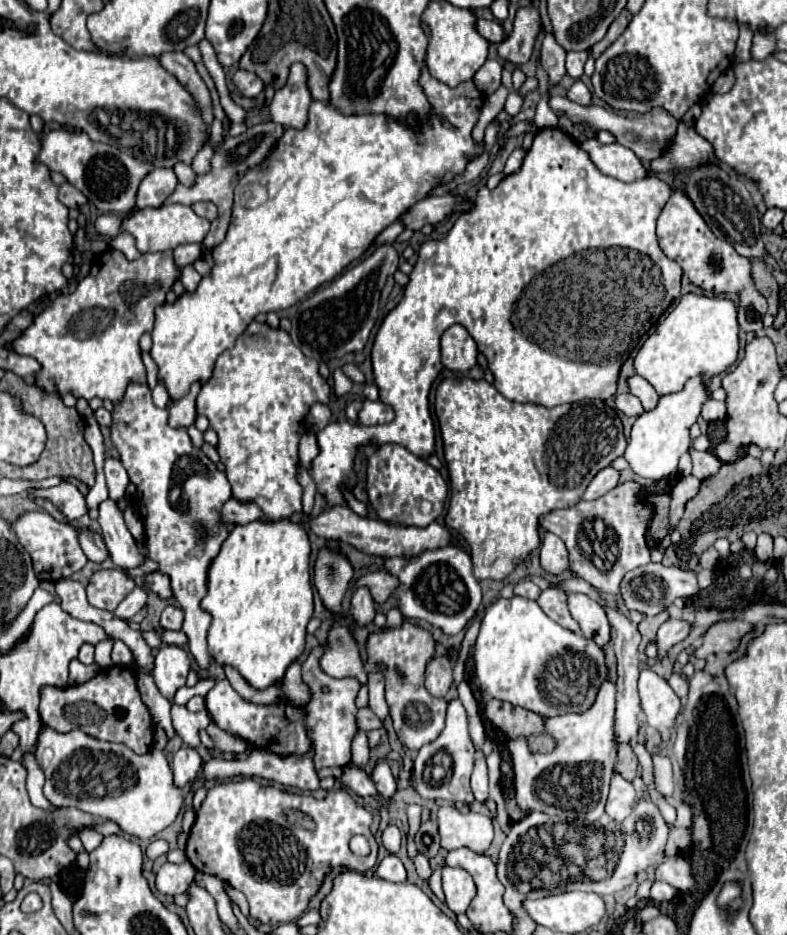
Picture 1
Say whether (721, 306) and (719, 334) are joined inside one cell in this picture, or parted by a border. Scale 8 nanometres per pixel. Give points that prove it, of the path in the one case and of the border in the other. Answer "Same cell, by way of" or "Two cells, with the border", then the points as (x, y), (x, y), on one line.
Same cell, by way of (723, 320)

